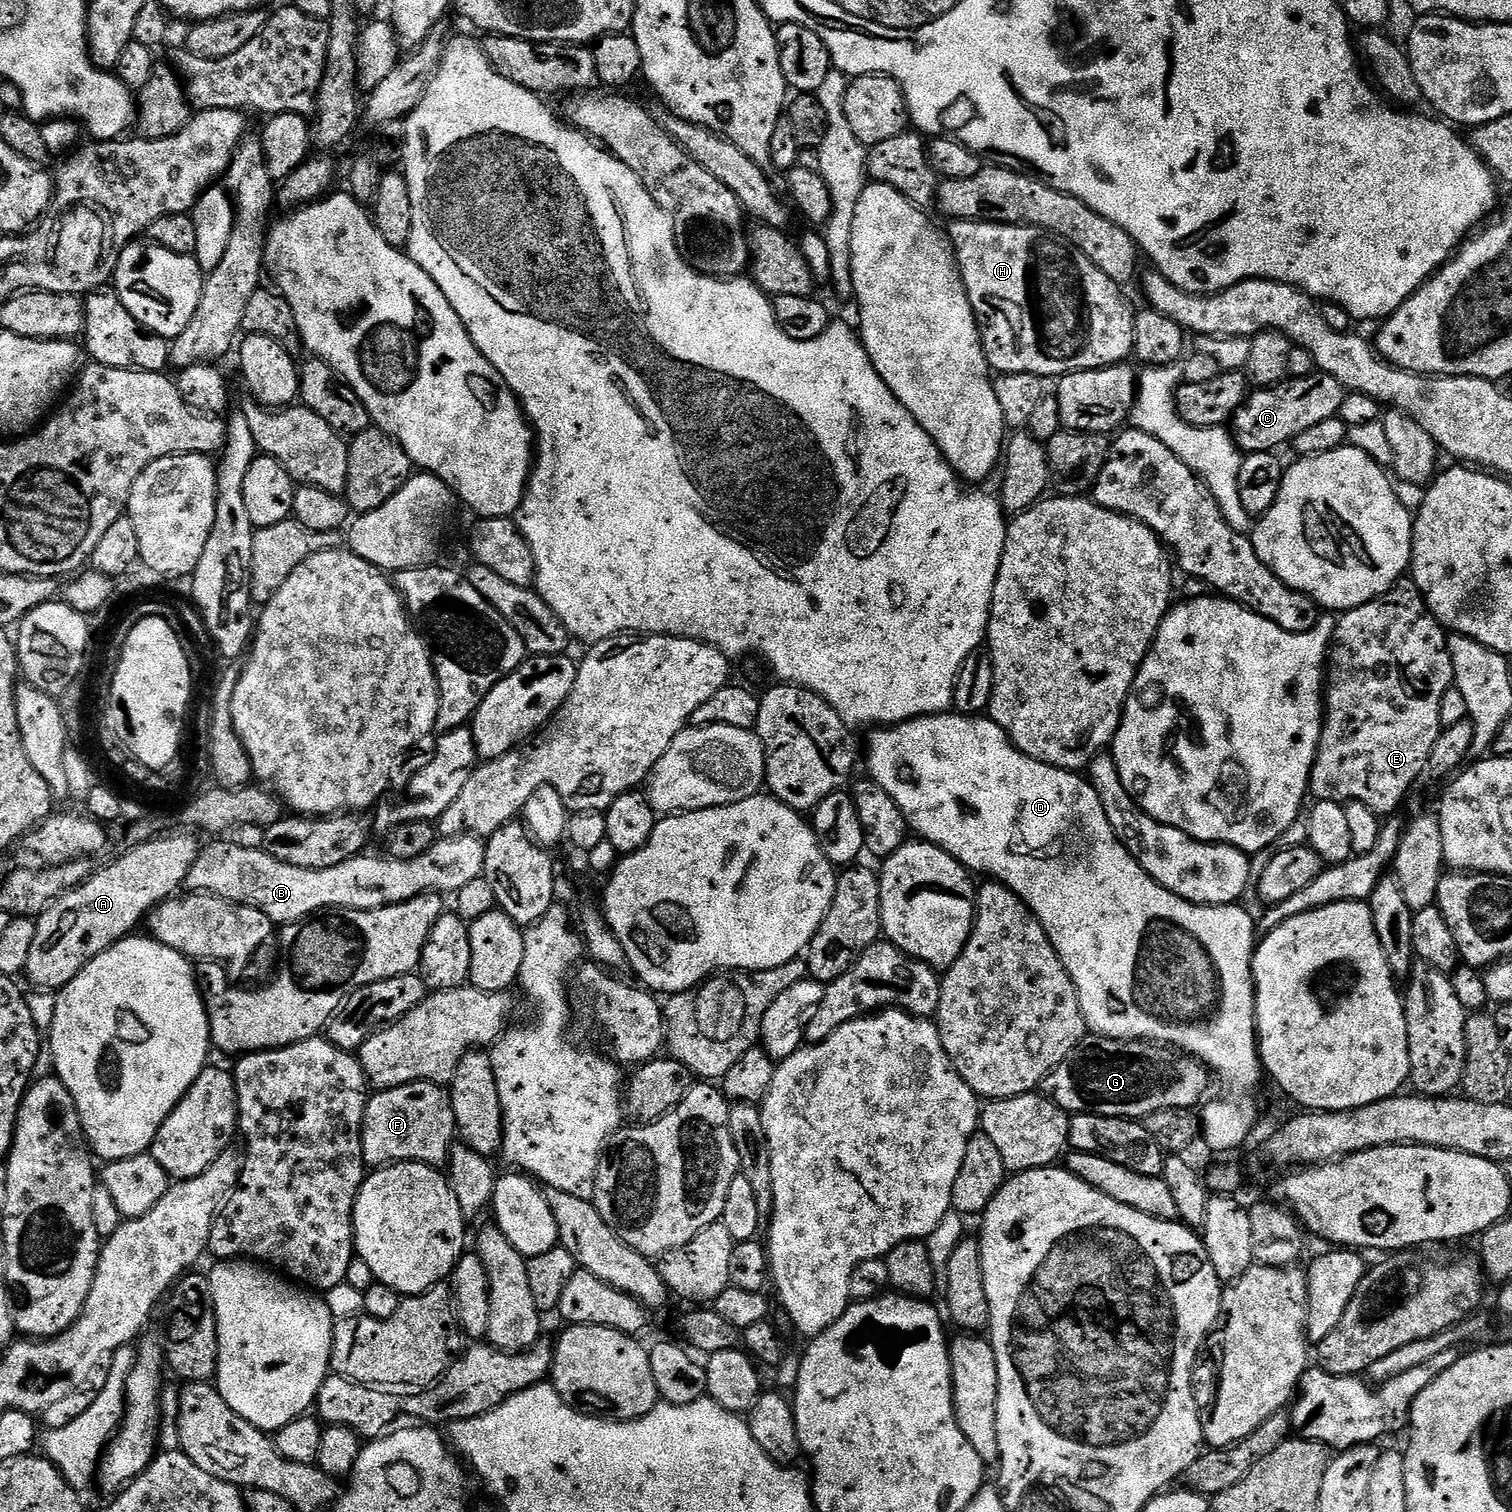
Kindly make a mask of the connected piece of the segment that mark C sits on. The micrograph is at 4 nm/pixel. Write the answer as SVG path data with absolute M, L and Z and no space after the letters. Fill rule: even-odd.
M1319 370L1308 376L1285 378L1272 388L1261 388L1245 395L1230 419L1230 435L1241 453L1275 453L1283 444L1291 445L1298 434L1318 422L1335 420L1346 395L1338 378Z

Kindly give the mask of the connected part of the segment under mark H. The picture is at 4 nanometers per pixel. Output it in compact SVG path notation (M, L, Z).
M953 220L947 225L946 236L956 257L956 267L963 284L963 291L967 297L967 304L971 314L975 317L975 326L979 329L979 345L983 351L983 359L993 373L996 374L1030 374L1037 378L1052 376L1059 378L1070 372L1085 372L1095 368L1110 368L1113 364L1122 364L1129 359L1132 353L1132 317L1133 309L1128 309L1124 301L1121 285L1113 283L1095 268L1093 264L1085 263L1084 269L1072 261L1073 253L1059 239L1038 228L1028 228L1025 224L987 224L977 220Z

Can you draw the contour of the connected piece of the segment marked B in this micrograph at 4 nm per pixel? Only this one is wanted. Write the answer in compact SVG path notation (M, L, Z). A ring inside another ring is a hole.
M467 834L446 836L437 839L436 844L430 846L424 854L418 854L418 858L393 860L383 855L380 857L361 854L338 866L330 866L326 870L302 870L302 866L286 866L286 862L278 862L278 858L270 858L270 854L266 854L263 848L242 850L242 846L221 842L221 844L212 844L209 848L207 845L201 851L194 866L190 866L187 887L196 894L220 896L235 904L262 910L262 914L266 914L266 918L270 918L273 925L283 926L297 924L298 921L307 920L309 916L315 916L329 908L374 910L429 894L445 894L444 892L455 894L458 890L462 890L462 886L483 877L484 846L485 841L479 836Z

